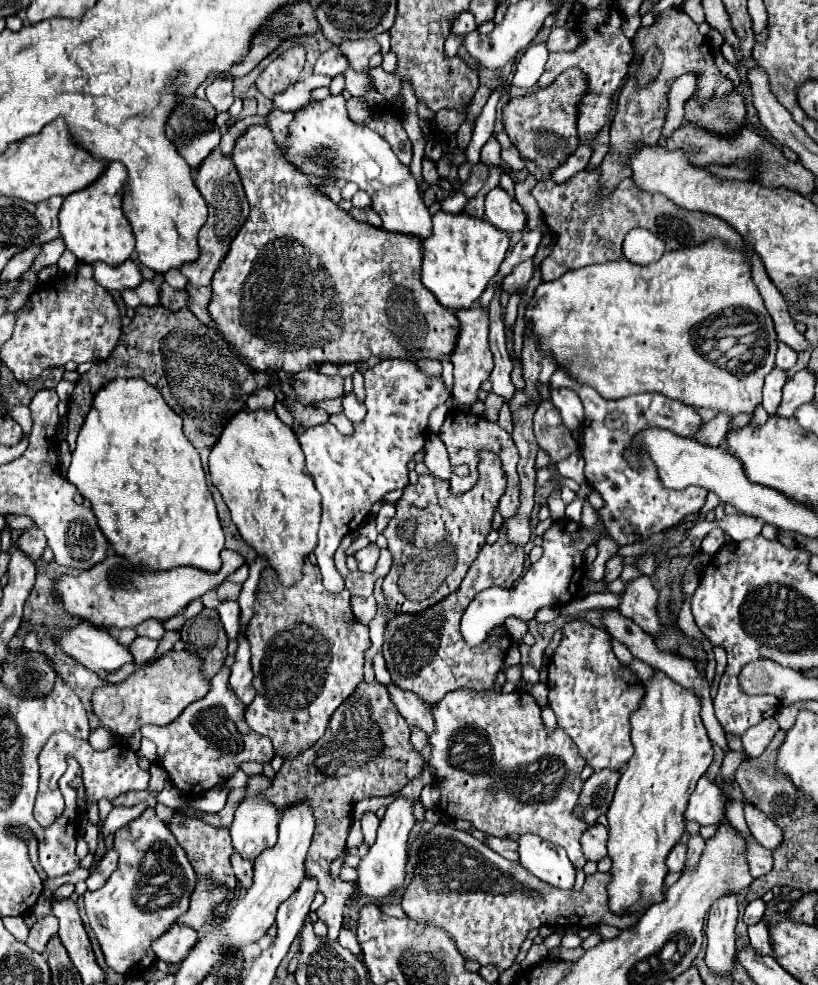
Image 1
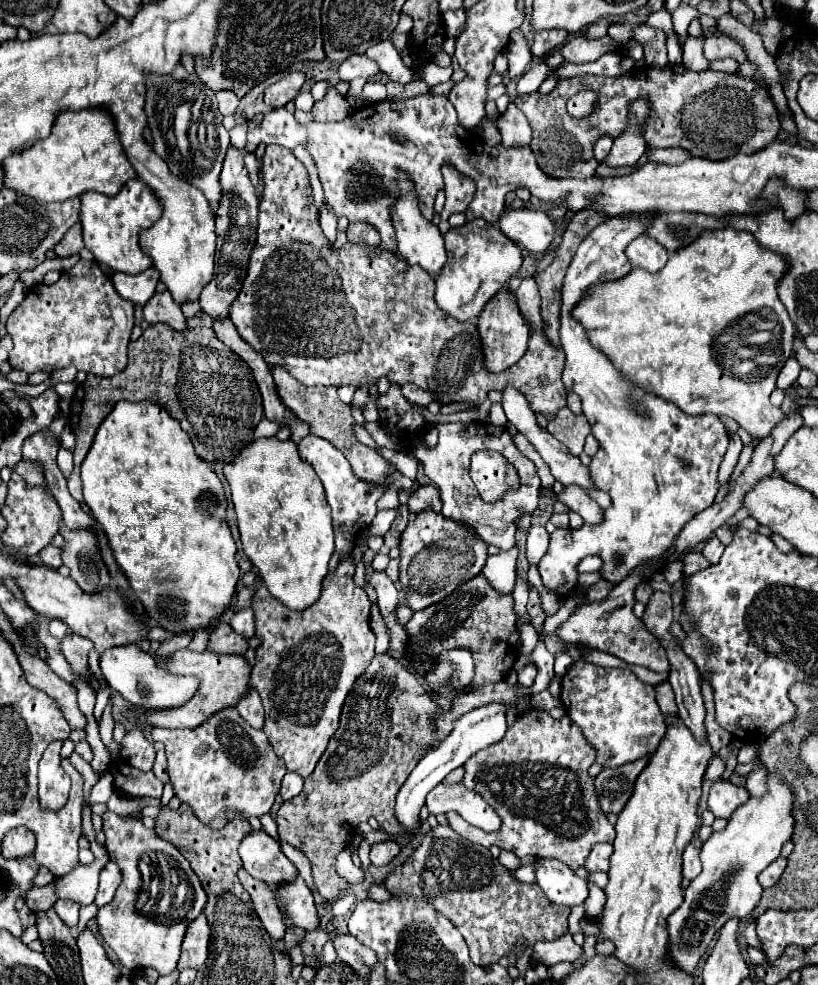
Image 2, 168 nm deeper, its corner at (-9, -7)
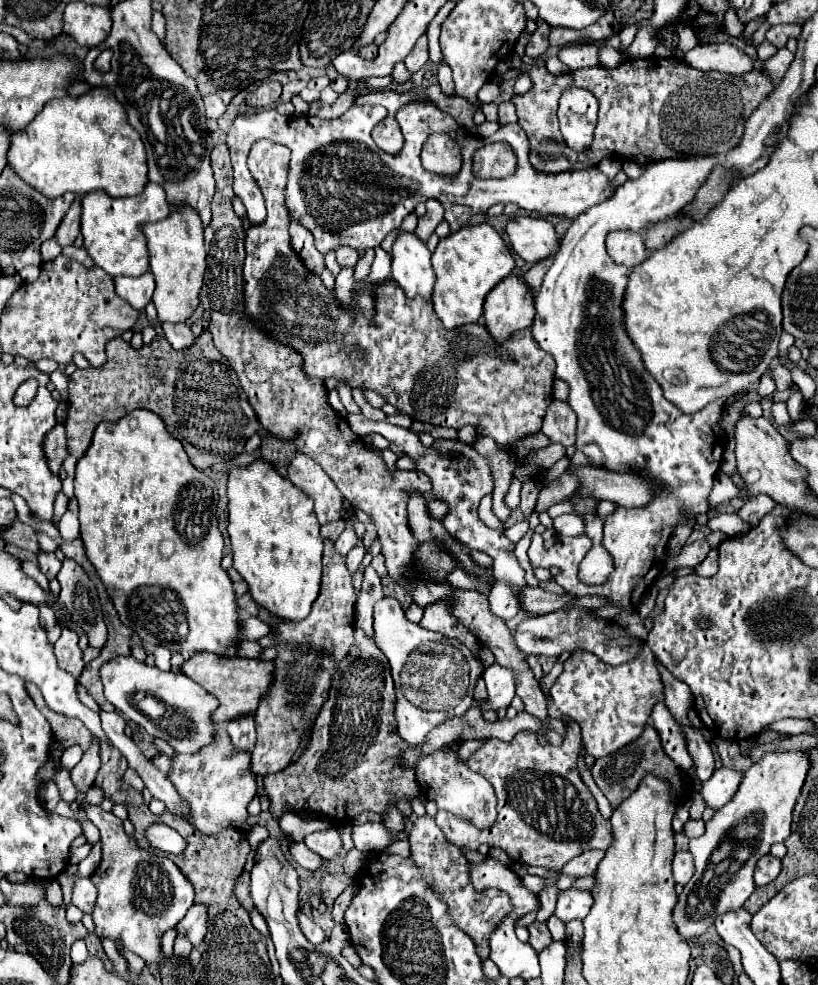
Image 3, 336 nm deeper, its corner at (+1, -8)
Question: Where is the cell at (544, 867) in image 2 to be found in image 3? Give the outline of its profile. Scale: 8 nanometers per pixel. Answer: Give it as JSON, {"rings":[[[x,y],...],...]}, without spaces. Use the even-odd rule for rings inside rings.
{"rings":[[[563,890],[557,900],[555,916],[563,922],[571,920],[583,920],[593,906],[593,896],[589,892],[569,892]]]}

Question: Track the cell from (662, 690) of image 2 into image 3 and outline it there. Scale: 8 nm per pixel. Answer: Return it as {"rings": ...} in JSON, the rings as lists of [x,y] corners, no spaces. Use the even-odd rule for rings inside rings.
{"rings":[[[661,702],[653,708],[651,712],[651,722],[657,728],[663,748],[667,752],[667,756],[681,768],[681,770],[689,770],[693,766],[693,760],[687,752],[687,742],[685,742],[685,732],[681,730],[681,726],[673,720],[673,716],[669,714],[667,706]]]}

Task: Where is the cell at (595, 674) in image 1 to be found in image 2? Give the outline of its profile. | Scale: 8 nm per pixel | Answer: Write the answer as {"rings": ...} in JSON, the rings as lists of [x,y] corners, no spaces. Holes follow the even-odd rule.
{"rings":[[[579,657],[561,679],[561,701],[567,715],[581,727],[587,743],[597,751],[597,763],[601,767],[621,767],[643,755],[651,755],[665,735],[663,713],[655,701],[655,687],[641,683],[629,669],[607,669]]]}

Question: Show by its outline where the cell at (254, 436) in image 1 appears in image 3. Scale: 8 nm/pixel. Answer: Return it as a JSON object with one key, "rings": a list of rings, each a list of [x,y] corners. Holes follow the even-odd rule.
{"rings":[[[255,460],[249,468],[235,468],[229,472],[227,484],[229,496],[229,538],[233,548],[233,568],[243,576],[253,600],[267,608],[281,620],[299,622],[309,616],[311,604],[319,596],[321,584],[321,554],[323,538],[319,534],[319,522],[313,516],[313,500],[301,496],[287,478],[277,476],[269,464]]]}

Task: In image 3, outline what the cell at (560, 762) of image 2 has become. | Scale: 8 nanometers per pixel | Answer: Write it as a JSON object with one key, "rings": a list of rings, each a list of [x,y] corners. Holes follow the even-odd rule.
{"rings":[[[567,722],[567,734],[561,746],[541,746],[535,734],[523,732],[519,732],[513,742],[487,740],[487,744],[469,756],[467,764],[473,772],[479,772],[493,784],[499,800],[497,820],[491,828],[479,830],[471,822],[447,810],[439,810],[435,820],[445,838],[451,844],[469,850],[489,844],[505,850],[513,862],[547,870],[561,870],[583,850],[607,850],[613,844],[611,822],[597,810],[597,802],[577,770],[577,752],[581,748],[579,732],[575,722]]]}

